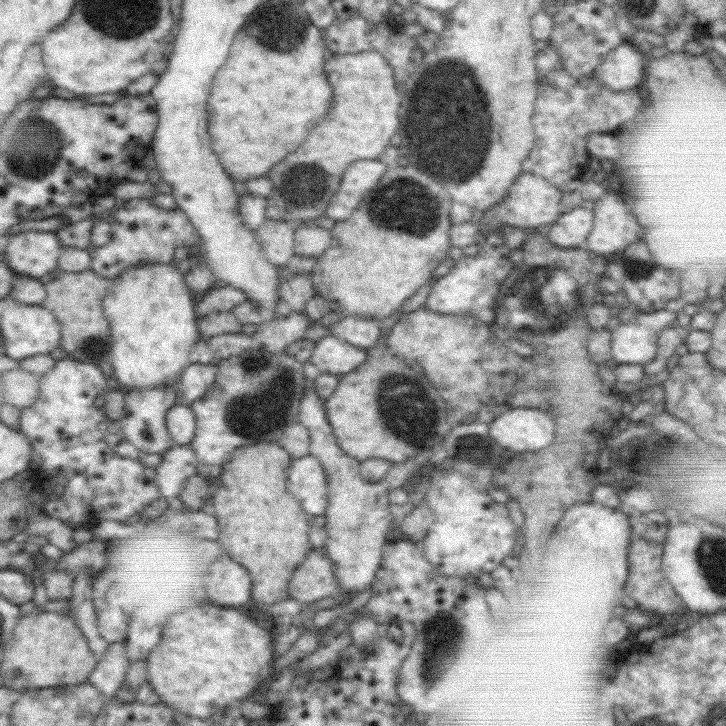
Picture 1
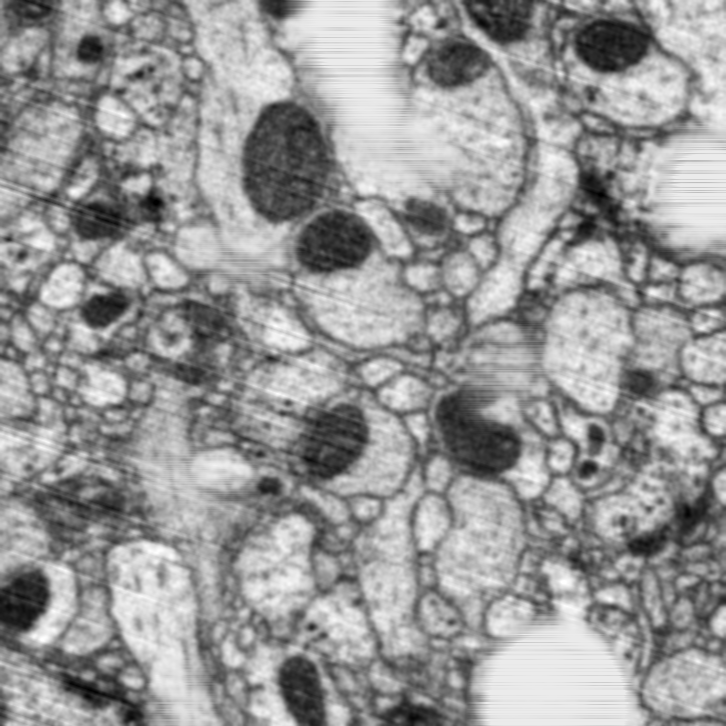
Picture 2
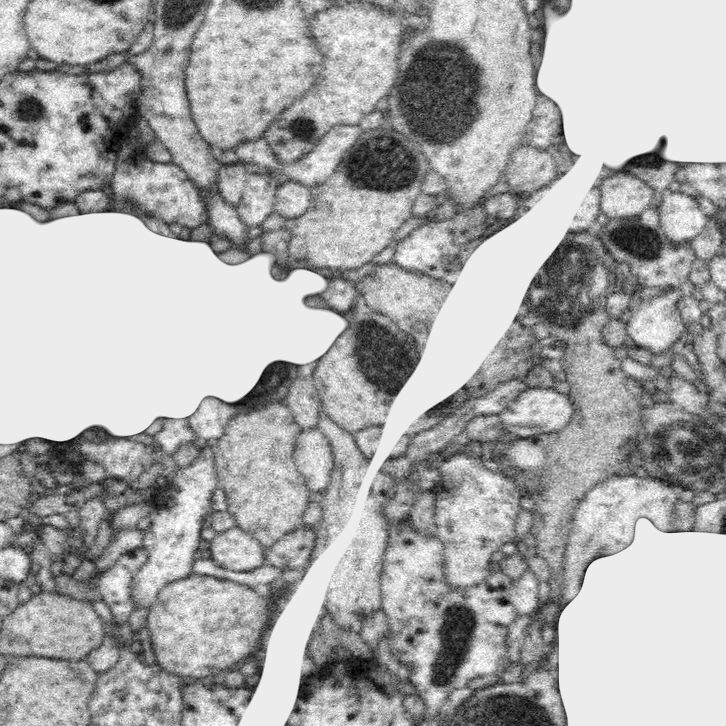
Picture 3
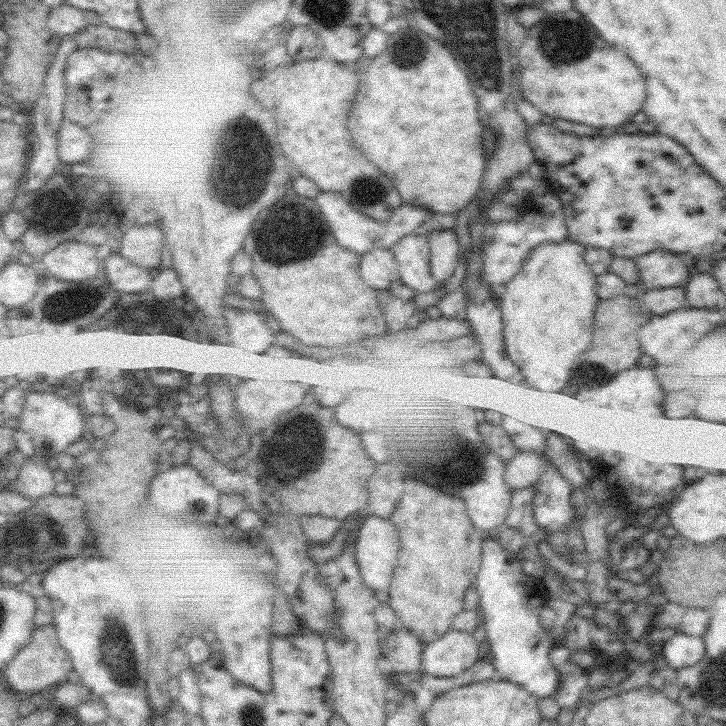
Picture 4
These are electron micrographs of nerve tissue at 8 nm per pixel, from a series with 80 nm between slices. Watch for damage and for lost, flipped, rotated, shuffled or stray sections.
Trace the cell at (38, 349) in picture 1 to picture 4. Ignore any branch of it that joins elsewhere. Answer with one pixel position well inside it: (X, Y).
(665, 339)

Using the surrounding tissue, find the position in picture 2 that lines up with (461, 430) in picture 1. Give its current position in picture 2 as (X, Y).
(277, 469)

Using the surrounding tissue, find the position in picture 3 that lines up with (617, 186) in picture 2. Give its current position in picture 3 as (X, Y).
(104, 122)

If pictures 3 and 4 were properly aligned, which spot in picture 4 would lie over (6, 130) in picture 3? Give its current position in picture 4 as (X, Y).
(671, 183)

